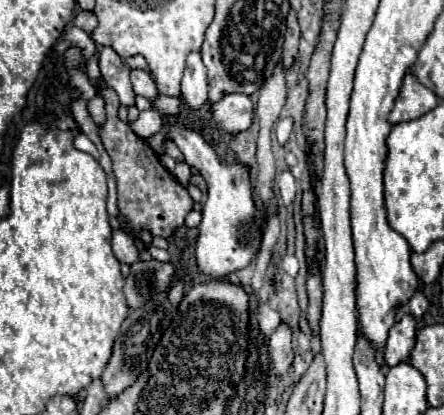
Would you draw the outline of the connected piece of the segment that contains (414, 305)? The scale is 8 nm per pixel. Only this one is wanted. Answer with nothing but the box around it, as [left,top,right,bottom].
[398,290,428,318]

